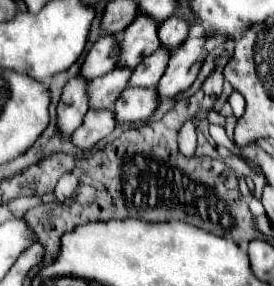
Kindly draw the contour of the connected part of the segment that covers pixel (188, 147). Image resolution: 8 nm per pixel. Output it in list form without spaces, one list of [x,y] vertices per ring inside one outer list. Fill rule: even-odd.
[[[189,120],[189,122],[185,122],[183,128],[179,130],[179,150],[181,150],[185,156],[193,156],[195,146],[197,146],[197,134],[195,134],[193,122]]]

